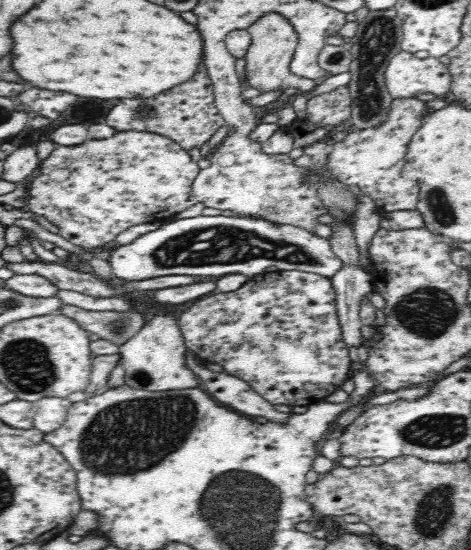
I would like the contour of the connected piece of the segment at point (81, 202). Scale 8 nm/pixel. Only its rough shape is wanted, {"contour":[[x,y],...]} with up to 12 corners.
{"contour":[[170,138],[56,145],[25,210],[85,249],[162,222],[199,167]]}

